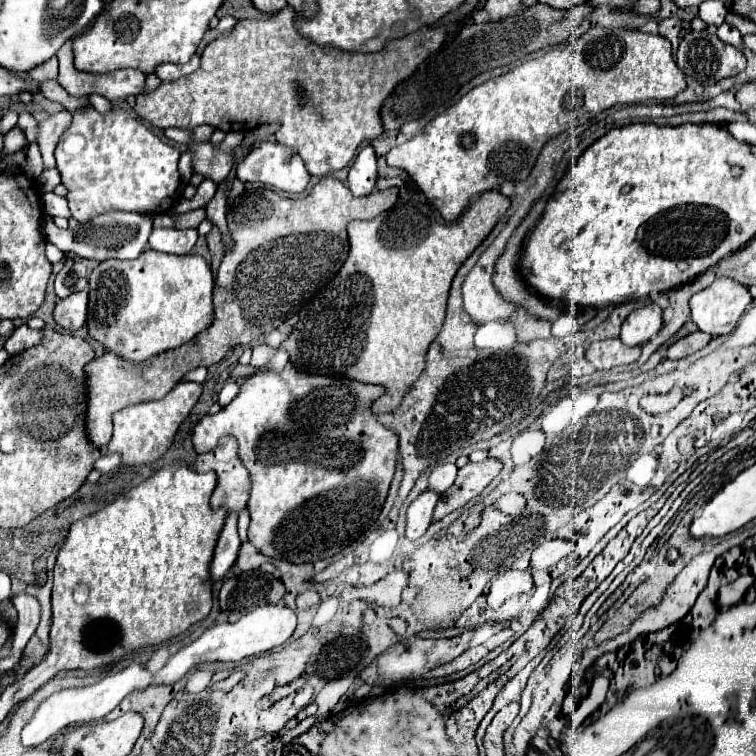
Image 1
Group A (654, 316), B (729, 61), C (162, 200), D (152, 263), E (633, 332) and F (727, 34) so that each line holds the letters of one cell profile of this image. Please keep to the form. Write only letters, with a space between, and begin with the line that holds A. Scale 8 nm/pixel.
A E
B
C
D
F

